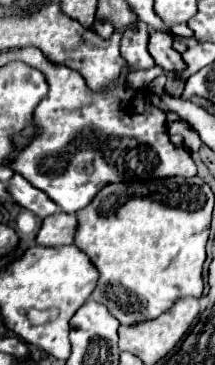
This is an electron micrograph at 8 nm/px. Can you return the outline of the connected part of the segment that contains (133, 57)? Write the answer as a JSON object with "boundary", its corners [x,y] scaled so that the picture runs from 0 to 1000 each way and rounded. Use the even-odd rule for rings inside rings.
{"boundary":[[[633,58],[577,85],[558,140],[614,189],[698,189],[726,178],[688,145],[688,68],[670,58]]]}

